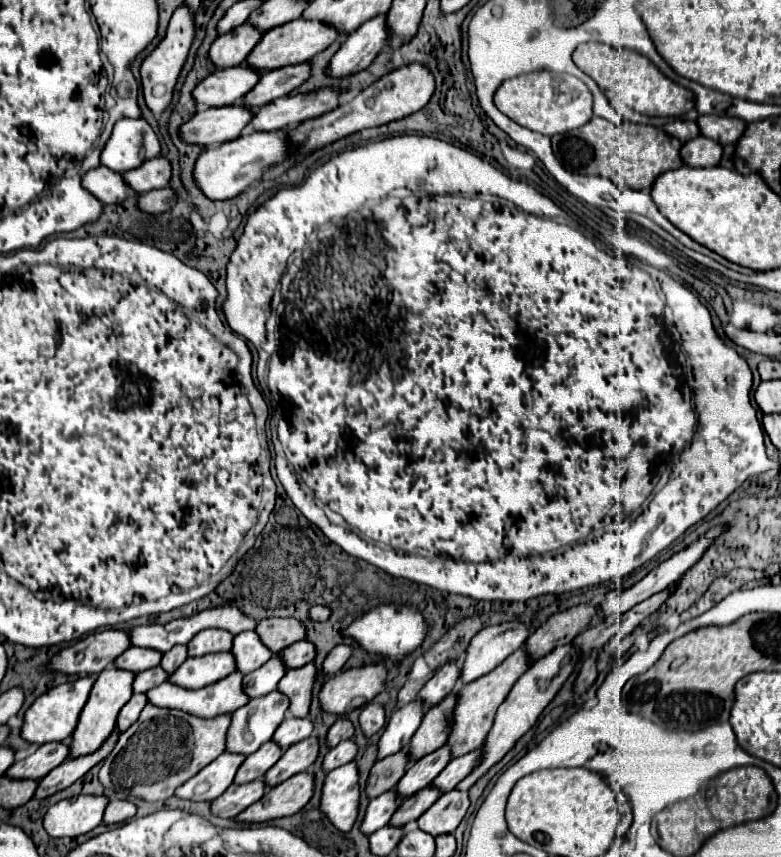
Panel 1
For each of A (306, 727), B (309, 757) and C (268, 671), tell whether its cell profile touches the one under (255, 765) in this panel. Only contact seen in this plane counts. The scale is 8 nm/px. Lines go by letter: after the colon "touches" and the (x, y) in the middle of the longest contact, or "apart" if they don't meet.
A: touches (278, 744)
B: touches (273, 765)
C: apart

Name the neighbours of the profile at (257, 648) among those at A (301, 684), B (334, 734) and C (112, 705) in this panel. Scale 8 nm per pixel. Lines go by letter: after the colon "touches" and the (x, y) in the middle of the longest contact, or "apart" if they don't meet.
A: apart
B: apart
C: apart

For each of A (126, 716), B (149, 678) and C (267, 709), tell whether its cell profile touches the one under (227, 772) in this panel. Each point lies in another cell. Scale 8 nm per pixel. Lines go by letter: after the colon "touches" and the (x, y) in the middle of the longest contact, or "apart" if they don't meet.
A: apart
B: apart
C: touches (235, 752)

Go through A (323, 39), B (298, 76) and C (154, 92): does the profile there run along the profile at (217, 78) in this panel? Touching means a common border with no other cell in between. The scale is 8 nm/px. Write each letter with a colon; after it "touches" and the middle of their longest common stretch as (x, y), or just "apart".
A: touches (254, 67)
B: touches (253, 87)
C: apart

